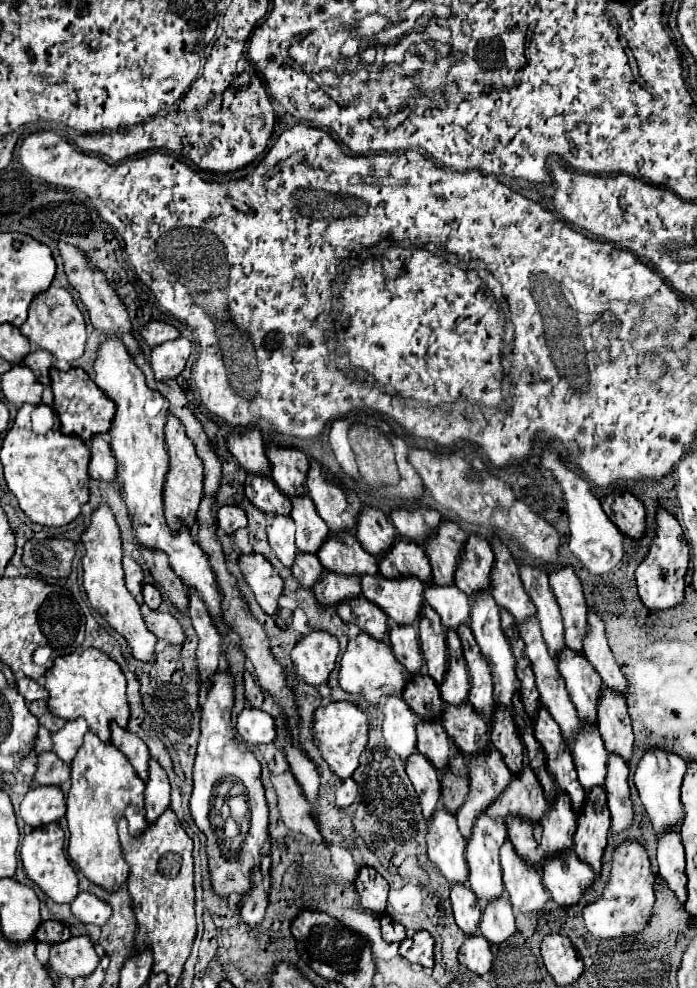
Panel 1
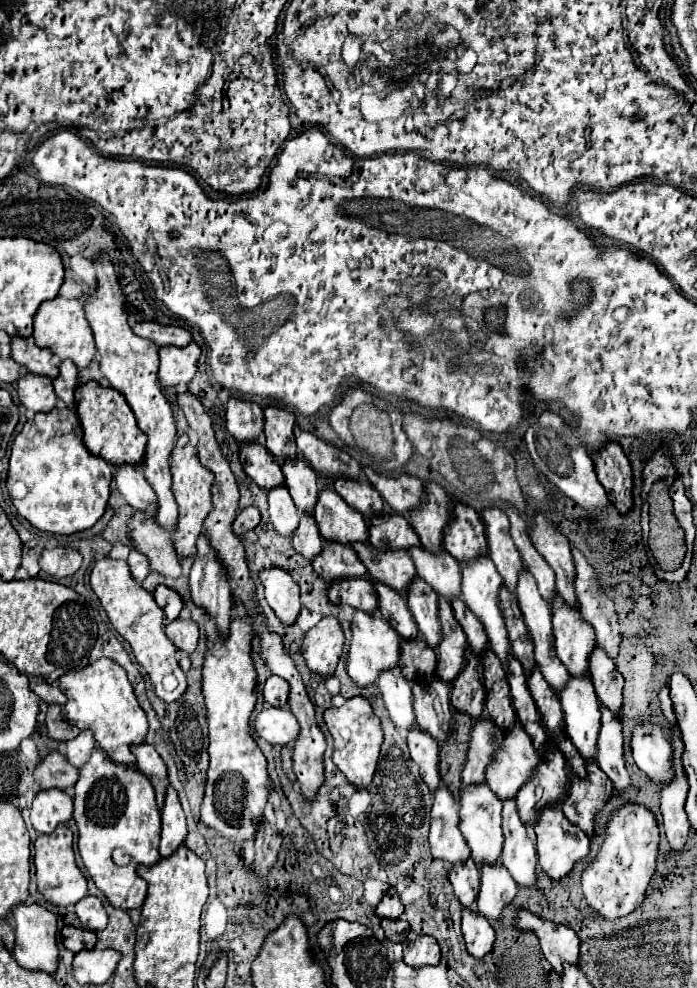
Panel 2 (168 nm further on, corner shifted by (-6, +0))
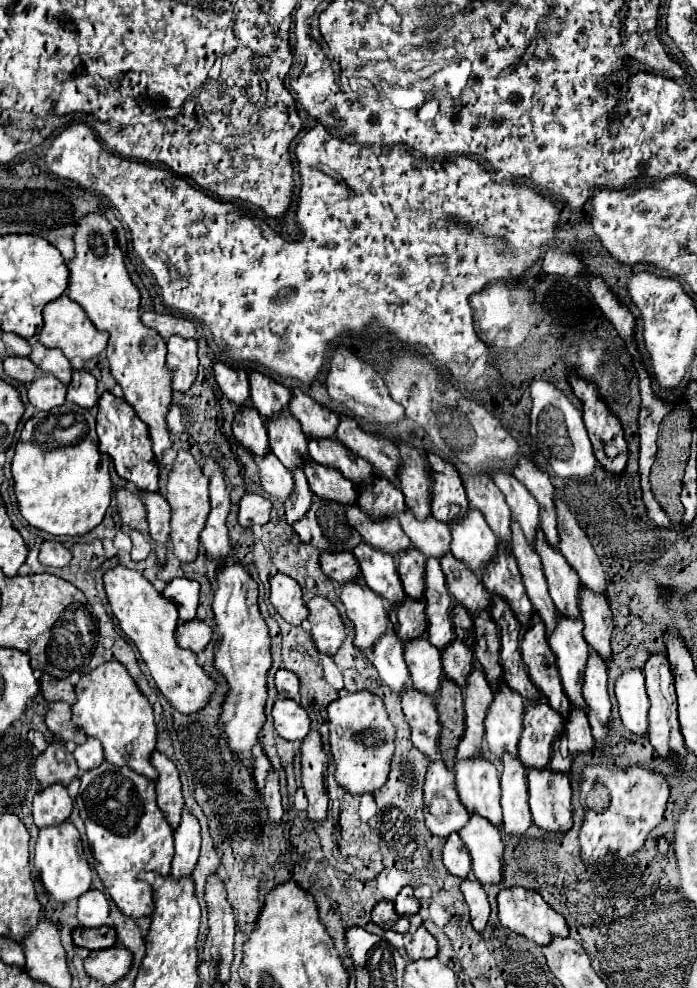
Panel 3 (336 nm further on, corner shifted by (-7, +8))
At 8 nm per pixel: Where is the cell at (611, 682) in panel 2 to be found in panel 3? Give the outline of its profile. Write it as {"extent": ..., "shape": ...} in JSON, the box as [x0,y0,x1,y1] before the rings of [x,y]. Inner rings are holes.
{"extent":[580,585,614,661],"shape":[[[586,585],[580,587],[580,617],[584,621],[584,639],[590,647],[596,647],[606,661],[610,661],[610,635],[614,629],[612,611],[608,599],[600,593],[590,591]]]}

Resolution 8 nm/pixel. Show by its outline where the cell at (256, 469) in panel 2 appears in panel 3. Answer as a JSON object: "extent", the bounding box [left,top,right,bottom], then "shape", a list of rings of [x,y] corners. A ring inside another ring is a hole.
{"extent":[232,405,268,455],"shape":[[[244,405],[236,411],[234,421],[232,421],[232,431],[234,437],[246,447],[250,449],[254,455],[264,455],[268,453],[268,433],[264,427],[264,419],[262,415],[256,411],[256,407],[252,405]]]}

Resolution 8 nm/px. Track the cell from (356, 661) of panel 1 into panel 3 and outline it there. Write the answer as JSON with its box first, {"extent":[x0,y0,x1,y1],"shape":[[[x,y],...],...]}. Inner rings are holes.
{"extent":[340,579,388,651],"shape":[[[362,579],[344,583],[340,589],[340,601],[346,607],[348,619],[356,627],[354,645],[360,651],[370,651],[372,643],[384,635],[388,627],[388,611],[384,599],[376,595]]]}

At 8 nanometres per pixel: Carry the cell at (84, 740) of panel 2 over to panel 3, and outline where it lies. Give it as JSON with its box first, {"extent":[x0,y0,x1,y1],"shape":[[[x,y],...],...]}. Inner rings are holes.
{"extent":[74,737,104,771],"shape":[[[88,737],[88,741],[84,745],[78,745],[74,751],[76,763],[80,767],[80,771],[90,771],[96,769],[102,761],[104,761],[104,753],[102,753],[102,745],[100,741]]]}

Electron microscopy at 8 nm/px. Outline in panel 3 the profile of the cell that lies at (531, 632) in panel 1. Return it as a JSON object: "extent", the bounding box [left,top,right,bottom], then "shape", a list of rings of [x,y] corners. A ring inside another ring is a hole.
{"extent":[510,519,556,635],"shape":[[[512,519],[510,529],[512,529],[512,551],[518,559],[518,567],[520,567],[522,579],[524,579],[526,593],[532,601],[532,607],[538,611],[540,619],[544,621],[546,633],[550,635],[552,627],[556,625],[556,607],[554,607],[550,593],[548,593],[548,585],[546,585],[540,557],[532,549],[532,545],[524,539],[524,533],[520,531],[520,525],[514,519]]]}

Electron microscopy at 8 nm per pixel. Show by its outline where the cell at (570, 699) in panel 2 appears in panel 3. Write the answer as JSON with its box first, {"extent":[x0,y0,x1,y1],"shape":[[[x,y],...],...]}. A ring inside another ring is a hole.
{"extent":[548,613,588,709],"shape":[[[558,613],[556,629],[548,635],[548,643],[556,655],[564,693],[568,695],[574,707],[586,709],[582,697],[582,675],[584,663],[588,659],[588,643],[584,641],[582,629],[582,619],[570,619]]]}

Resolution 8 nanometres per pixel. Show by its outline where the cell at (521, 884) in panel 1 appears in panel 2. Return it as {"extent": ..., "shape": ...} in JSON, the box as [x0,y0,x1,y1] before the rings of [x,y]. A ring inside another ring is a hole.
{"extent":[501,799,537,887],"shape":[[[513,799],[503,803],[503,835],[505,845],[501,863],[507,867],[517,885],[535,887],[537,885],[535,841],[529,837],[527,827],[521,823]]]}

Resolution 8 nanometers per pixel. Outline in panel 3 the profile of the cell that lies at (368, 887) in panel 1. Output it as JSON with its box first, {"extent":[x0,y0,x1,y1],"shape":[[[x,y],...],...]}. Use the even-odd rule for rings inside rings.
{"extent":[396,887,420,915],"shape":[[[404,887],[396,897],[396,913],[398,915],[416,915],[420,909],[420,903],[414,897],[412,887]]]}

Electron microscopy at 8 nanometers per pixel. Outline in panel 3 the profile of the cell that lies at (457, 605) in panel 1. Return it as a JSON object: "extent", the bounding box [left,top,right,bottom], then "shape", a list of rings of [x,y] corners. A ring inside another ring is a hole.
{"extent":[398,509,450,557],"shape":[[[406,509],[398,515],[398,521],[404,533],[412,539],[412,545],[420,547],[420,551],[428,557],[440,557],[450,549],[450,527],[430,515],[430,519],[416,519],[416,515]]]}

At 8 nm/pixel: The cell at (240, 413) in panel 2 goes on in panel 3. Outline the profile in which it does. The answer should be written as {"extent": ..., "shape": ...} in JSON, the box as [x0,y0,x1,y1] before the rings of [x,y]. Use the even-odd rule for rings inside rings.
{"extent":[214,363,250,405],"shape":[[[216,363],[214,365],[214,375],[216,381],[222,389],[222,393],[234,401],[236,405],[244,405],[250,397],[250,383],[248,383],[248,375],[242,367],[230,367],[226,363]]]}

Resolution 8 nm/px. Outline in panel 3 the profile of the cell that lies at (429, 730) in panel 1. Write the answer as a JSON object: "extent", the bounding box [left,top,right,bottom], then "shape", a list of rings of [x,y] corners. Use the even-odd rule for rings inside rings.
{"extent":[404,637,442,697],"shape":[[[426,637],[408,639],[404,643],[404,659],[412,675],[414,687],[434,697],[436,691],[440,689],[442,677],[440,649],[436,649]]]}

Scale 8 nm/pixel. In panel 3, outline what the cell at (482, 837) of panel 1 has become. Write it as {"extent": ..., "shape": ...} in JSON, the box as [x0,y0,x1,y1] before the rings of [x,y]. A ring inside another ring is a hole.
{"extent":[456,757,502,827],"shape":[[[474,757],[456,763],[456,787],[460,801],[468,811],[488,817],[496,827],[502,823],[500,777],[498,769],[486,757]]]}

